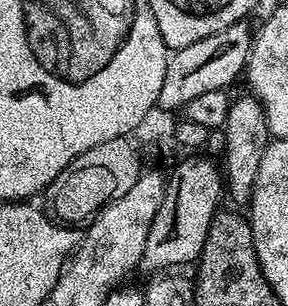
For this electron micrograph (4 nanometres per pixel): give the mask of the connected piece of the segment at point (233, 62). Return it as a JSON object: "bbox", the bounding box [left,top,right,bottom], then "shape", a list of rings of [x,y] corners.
{"bbox":[157,20,254,110],"shape":[[[242,20],[223,28],[223,32],[215,32],[211,36],[203,36],[203,40],[195,40],[195,44],[187,44],[187,48],[179,48],[169,55],[167,73],[163,76],[162,87],[157,101],[158,109],[183,110],[187,103],[195,100],[201,93],[226,89],[231,82],[249,65],[249,53],[253,47],[254,31],[249,30],[250,23]]]}

